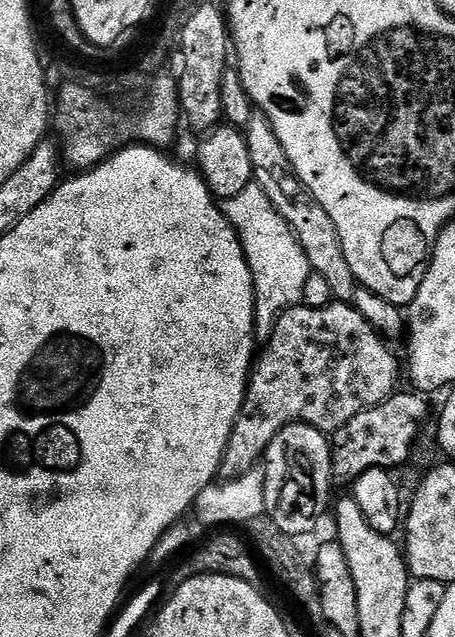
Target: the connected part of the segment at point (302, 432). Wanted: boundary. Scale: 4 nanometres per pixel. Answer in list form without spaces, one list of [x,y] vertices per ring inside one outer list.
[[[290,423],[268,445],[264,456],[265,518],[271,519],[285,535],[306,535],[318,523],[322,514],[331,506],[330,483],[332,468],[330,453],[332,443],[321,431],[307,423]]]

